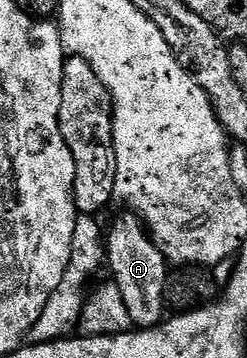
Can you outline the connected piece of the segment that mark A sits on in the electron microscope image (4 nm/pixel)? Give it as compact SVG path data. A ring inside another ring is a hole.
M122 210L122 213L114 220L114 225L108 228L108 235L104 240L106 254L108 257L108 269L112 275L112 283L120 286L120 294L124 298L124 303L128 305L128 318L135 329L155 328L157 324L163 323L167 315L166 295L164 286L168 275L168 261L162 249L155 244L154 239L146 230L146 225L135 213L129 210Z

